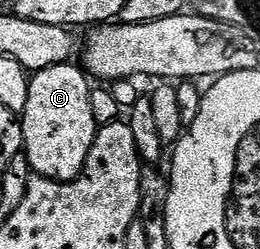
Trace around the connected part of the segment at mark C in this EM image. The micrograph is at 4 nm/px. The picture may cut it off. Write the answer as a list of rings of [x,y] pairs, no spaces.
[[[75,63],[55,64],[35,73],[30,79],[30,98],[26,98],[26,110],[22,113],[24,130],[23,153],[28,157],[28,165],[33,173],[45,176],[47,180],[74,180],[84,168],[86,158],[90,154],[90,146],[94,142],[98,125],[94,118],[94,110],[90,110],[90,98],[93,85],[83,67]]]

